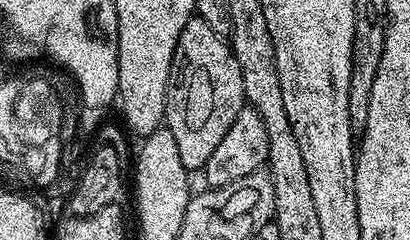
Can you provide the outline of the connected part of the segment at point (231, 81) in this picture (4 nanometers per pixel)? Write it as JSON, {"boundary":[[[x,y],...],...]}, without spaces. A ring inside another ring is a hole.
{"boundary":[[[192,17],[179,38],[171,70],[165,126],[173,133],[173,141],[177,141],[181,165],[185,165],[188,173],[202,172],[233,121],[244,110],[241,69],[228,40],[220,32],[209,29],[205,20]]]}

